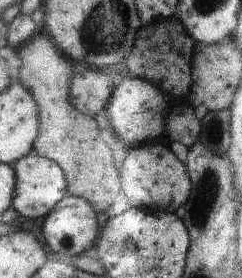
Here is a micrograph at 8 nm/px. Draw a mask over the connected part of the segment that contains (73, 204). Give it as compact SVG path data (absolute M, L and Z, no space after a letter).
M80 196L66 197L45 219L42 233L56 253L80 255L98 241L100 225L96 209Z

